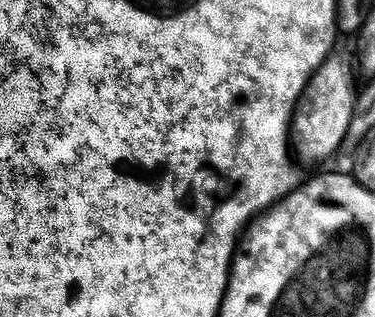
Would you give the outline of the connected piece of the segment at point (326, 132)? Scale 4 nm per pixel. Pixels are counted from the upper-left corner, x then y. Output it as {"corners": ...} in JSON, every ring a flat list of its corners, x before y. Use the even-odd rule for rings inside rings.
{"corners":[[330,58,309,79,305,93,293,111,291,148,302,165,321,164,340,153,354,116,357,90,353,88,353,74,343,60]]}

